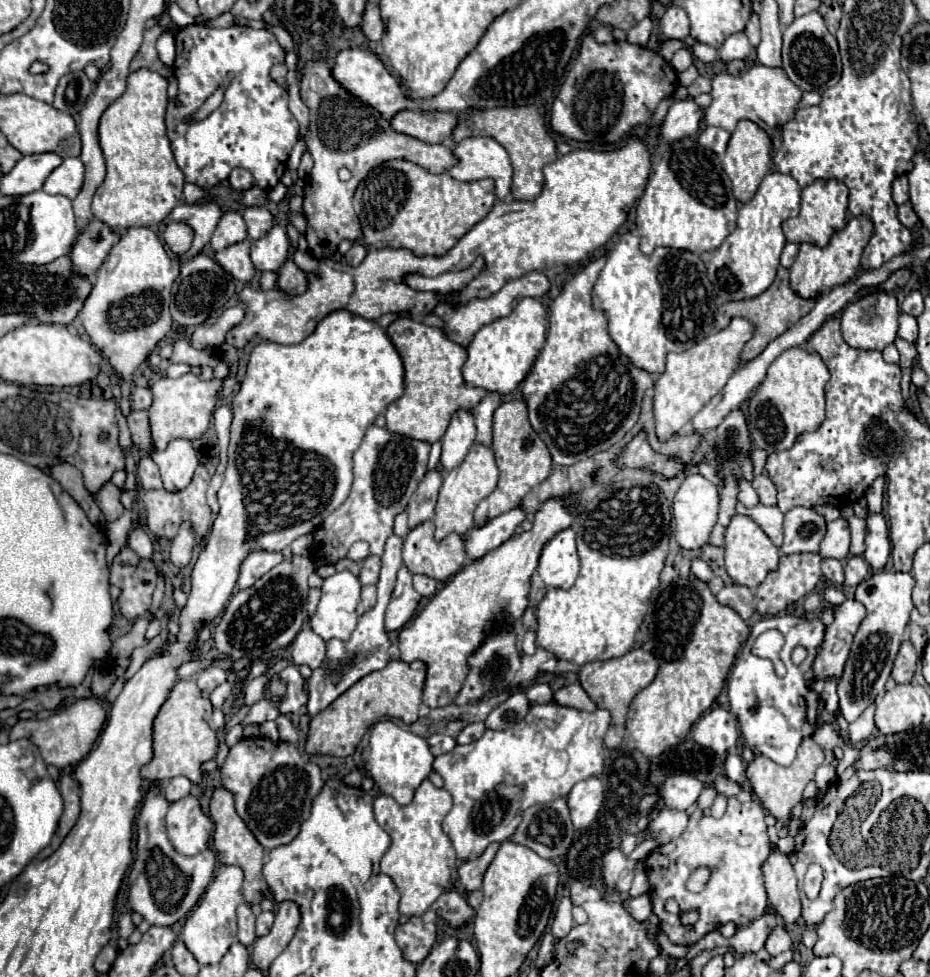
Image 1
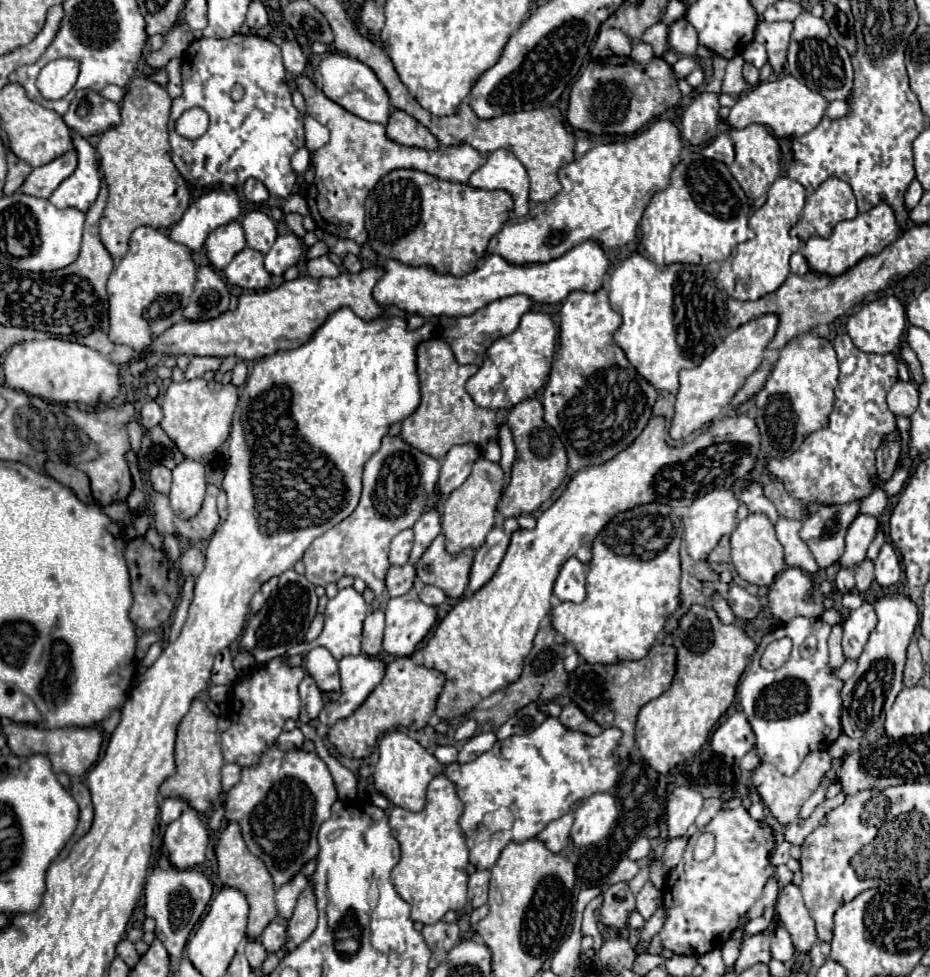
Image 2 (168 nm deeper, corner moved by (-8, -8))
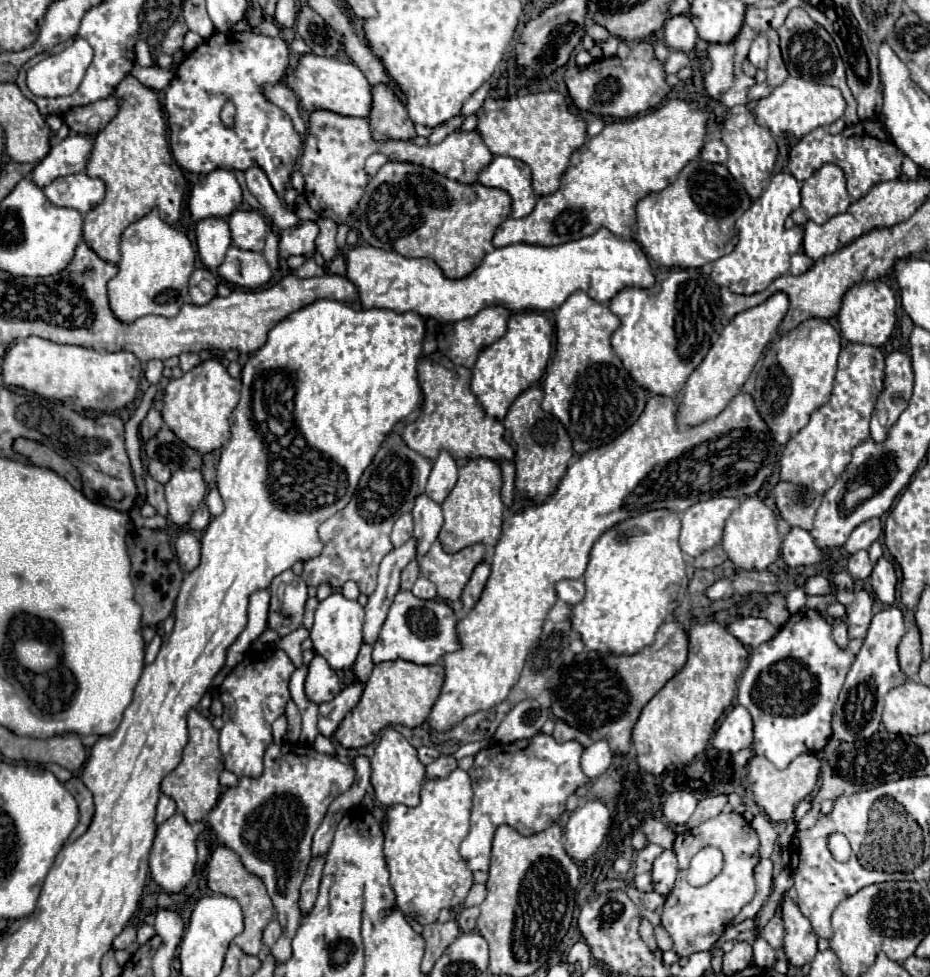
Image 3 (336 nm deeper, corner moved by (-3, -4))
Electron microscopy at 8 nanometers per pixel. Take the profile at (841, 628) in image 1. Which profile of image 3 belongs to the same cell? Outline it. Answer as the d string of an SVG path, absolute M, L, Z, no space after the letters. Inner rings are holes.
M866 590L856 592L856 600L848 606L848 638L864 638L872 620L874 600Z

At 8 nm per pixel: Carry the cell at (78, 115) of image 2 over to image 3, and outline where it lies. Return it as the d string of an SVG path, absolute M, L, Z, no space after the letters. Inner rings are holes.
M114 96L106 98L106 100L98 100L94 104L86 104L86 106L78 106L78 108L70 108L70 112L64 114L64 122L70 126L72 132L76 134L86 134L86 136L94 136L100 130L104 130L104 126L118 114L118 102Z

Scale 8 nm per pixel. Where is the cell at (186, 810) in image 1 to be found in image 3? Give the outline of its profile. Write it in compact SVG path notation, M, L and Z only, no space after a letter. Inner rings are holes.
M174 814L156 830L156 840L150 852L150 874L156 884L160 884L166 892L180 892L194 874L196 866L196 840L204 828L192 828L182 814Z

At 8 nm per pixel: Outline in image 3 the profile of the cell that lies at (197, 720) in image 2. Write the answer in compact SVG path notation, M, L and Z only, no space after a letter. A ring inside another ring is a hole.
M198 710L188 712L188 744L184 748L182 762L162 780L162 794L174 798L178 812L186 816L188 822L202 820L220 798L218 776L222 772L222 754L218 750L218 730L204 718Z

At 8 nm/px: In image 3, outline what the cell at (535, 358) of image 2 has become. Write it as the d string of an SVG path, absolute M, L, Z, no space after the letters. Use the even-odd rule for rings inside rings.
M514 312L508 320L506 334L494 344L486 346L472 368L472 392L482 404L484 412L492 418L504 420L510 404L520 392L536 384L548 364L552 350L552 324L538 312Z

